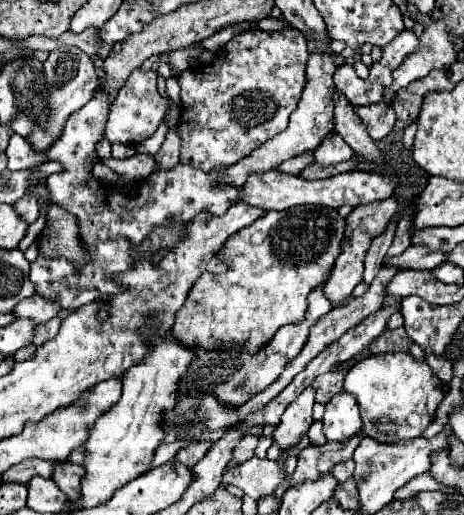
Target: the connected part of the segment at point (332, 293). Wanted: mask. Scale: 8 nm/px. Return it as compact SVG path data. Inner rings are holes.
M390 197L390 199L384 199L384 201L374 201L374 203L368 203L368 205L360 205L356 207L350 215L348 215L348 229L346 229L346 239L342 243L342 251L334 263L334 269L330 273L330 279L328 283L322 287L324 295L332 301L332 305L338 305L342 301L346 301L352 293L352 289L362 281L362 271L364 271L364 255L370 247L370 241L382 233L382 229L386 229L386 223L396 215L398 211L398 199L396 197Z

